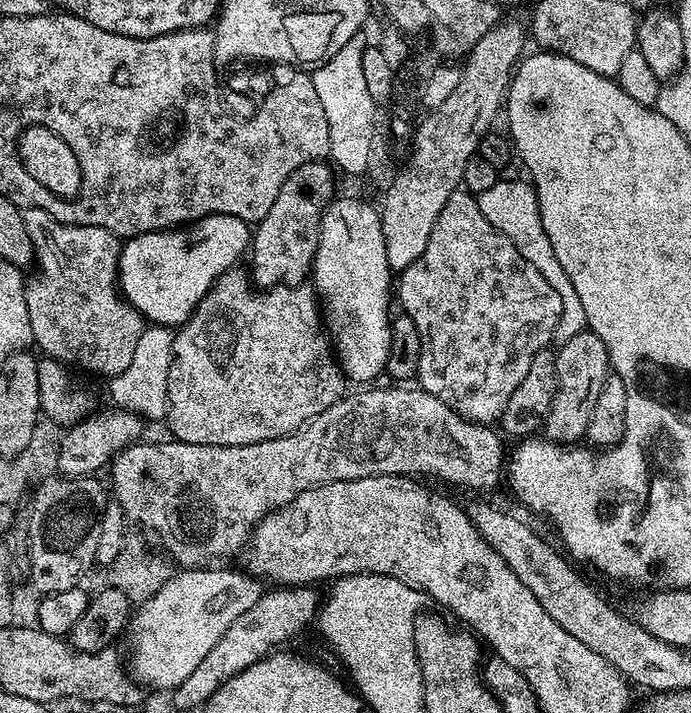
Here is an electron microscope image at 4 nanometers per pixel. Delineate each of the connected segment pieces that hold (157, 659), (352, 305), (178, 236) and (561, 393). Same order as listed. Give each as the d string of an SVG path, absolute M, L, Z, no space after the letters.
M228 566L177 571L156 594L131 613L126 640L128 636L129 642L132 643L130 671L137 684L148 690L173 690L182 686L182 682L186 682L186 678L201 665L202 658L218 645L218 640L226 630L264 596L265 585L257 577L244 570L231 572L224 567Z
M333 199L322 214L310 280L340 369L356 386L371 385L385 375L392 337L388 312L392 279L394 273L390 262L386 262L386 238L382 238L379 211L364 200Z
M226 214L206 216L187 226L177 226L159 232L144 232L131 237L120 249L118 288L125 300L137 308L149 325L163 325L175 330L186 324L196 313L196 308L213 284L229 270L235 269L240 259L245 259L253 239L253 229L242 218Z
M586 330L582 334L576 334L574 338L570 338L570 342L559 345L555 349L555 354L556 393L554 394L554 402L548 411L548 417L544 419L542 432L547 439L554 441L556 444L572 446L583 441L588 435L590 414L593 413L594 406L598 403L598 394L601 393L602 386L606 386L606 378L610 375L610 365L606 354L606 345L603 344L602 338L598 338L598 334L594 334L590 330Z

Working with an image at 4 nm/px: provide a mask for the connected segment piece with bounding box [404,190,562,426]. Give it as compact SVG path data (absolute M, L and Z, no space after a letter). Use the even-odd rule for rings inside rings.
M457 190L446 198L446 206L442 206L442 214L438 214L424 258L409 266L407 275L416 276L416 285L406 285L405 294L413 296L424 307L421 312L411 313L412 321L420 331L419 387L475 424L488 426L499 421L510 402L510 394L522 386L522 378L526 378L536 355L553 343L562 314L562 298L558 298L558 290L554 290L554 286L550 286L546 278L518 254L510 238L486 222L482 210L476 205L476 196L467 190ZM448 259L452 259L452 304L456 307L453 316L432 312L442 307L448 296L447 290L440 285L440 280L448 276Z

